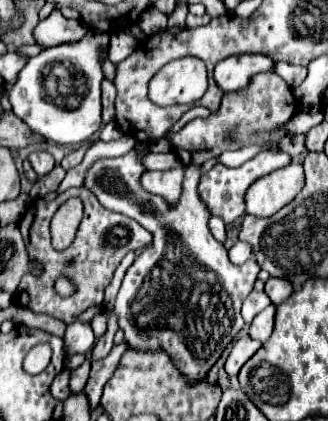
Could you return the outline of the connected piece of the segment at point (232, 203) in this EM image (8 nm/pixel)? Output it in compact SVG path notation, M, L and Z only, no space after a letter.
M260 152L252 160L244 162L238 168L228 168L224 164L216 164L208 174L204 174L200 178L200 182L198 182L198 194L200 194L200 198L204 200L204 204L208 206L208 210L214 216L220 216L226 224L232 224L236 218L240 218L244 214L244 194L246 194L248 186L254 180L270 174L272 170L284 168L288 164L290 164L290 156L288 154L278 154L278 152Z

